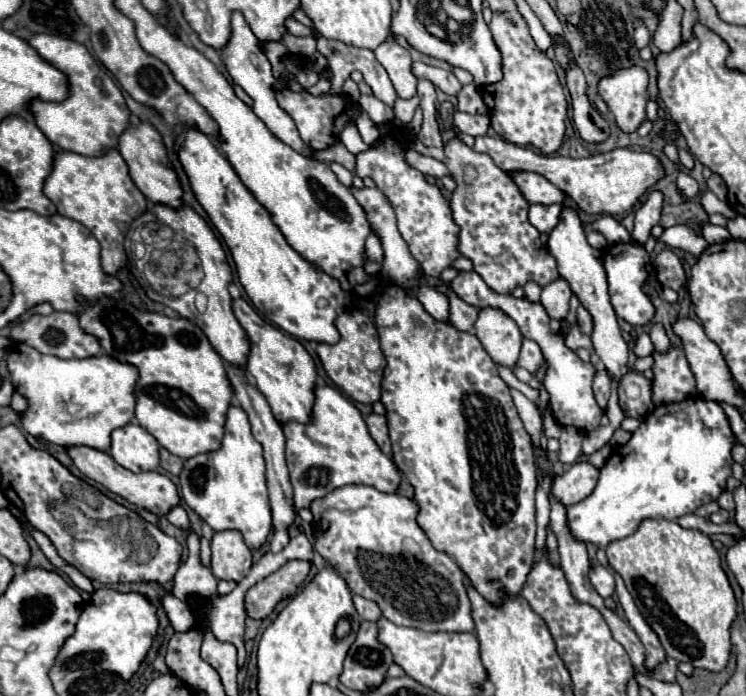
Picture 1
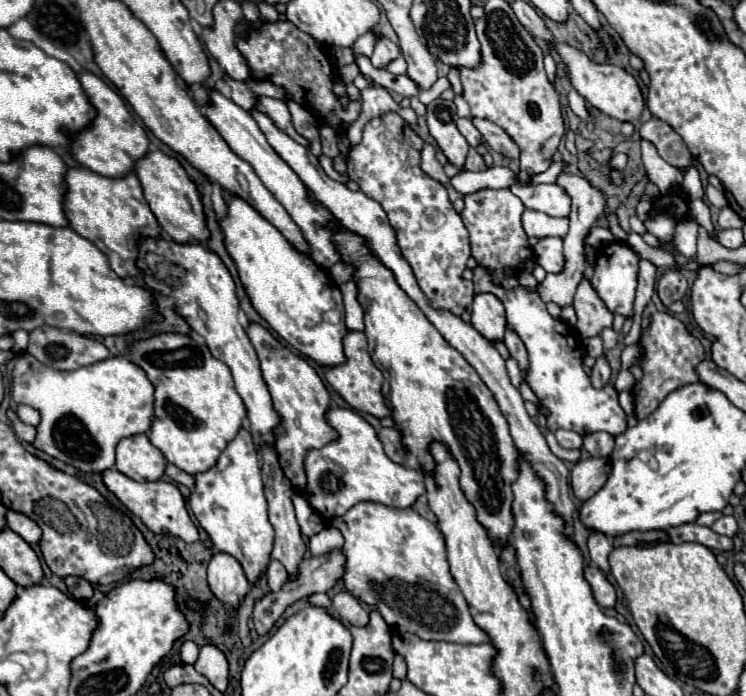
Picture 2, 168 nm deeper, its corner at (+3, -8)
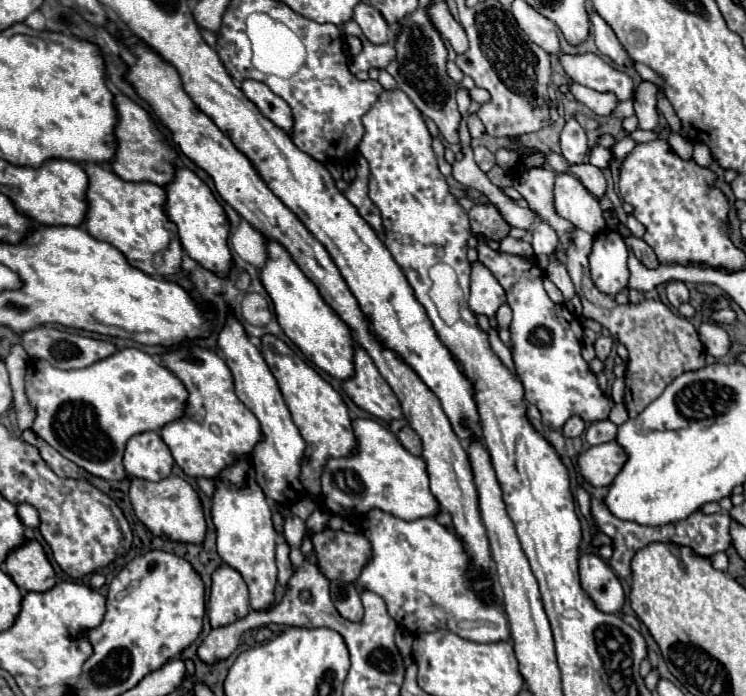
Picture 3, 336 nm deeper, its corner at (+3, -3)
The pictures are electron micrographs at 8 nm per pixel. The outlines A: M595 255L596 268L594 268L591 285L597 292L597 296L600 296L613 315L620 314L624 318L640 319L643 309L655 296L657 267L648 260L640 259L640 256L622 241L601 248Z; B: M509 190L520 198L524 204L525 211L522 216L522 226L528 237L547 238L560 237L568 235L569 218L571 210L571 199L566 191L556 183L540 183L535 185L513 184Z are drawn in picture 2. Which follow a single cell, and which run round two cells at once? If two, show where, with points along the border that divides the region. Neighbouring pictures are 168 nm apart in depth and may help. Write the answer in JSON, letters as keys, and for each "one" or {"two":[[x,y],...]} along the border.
{"A":{"two":[[641,259],[638,265],[633,302],[636,317]]},"B":{"two":[[525,209],[536,209],[554,217],[566,217]]}}

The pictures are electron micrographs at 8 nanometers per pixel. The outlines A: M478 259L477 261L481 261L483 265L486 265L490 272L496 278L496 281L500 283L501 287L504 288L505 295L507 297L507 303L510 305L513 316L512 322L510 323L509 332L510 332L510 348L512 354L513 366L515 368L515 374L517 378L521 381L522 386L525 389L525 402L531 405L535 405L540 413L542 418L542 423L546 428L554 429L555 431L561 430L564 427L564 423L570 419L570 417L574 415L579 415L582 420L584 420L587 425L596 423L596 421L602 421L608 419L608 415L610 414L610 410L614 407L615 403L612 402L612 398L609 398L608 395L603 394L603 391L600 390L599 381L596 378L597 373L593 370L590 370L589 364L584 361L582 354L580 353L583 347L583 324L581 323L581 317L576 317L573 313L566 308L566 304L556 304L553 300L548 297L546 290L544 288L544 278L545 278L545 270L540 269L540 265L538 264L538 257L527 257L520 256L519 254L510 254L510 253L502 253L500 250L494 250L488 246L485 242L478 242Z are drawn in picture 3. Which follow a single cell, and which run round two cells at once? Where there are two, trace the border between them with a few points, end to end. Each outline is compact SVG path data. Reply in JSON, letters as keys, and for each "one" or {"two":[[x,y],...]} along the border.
{"A":"one"}

